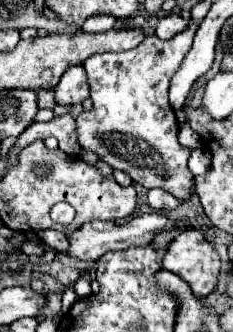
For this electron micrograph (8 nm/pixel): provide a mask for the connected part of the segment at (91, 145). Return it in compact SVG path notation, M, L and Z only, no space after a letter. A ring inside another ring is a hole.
M190 22L184 32L170 40L150 34L128 52L108 52L88 58L82 66L88 74L94 106L76 118L76 138L82 150L96 152L114 170L124 170L134 184L162 188L178 200L188 198L188 192L194 188L194 178L188 172L190 152L178 144L178 124L168 104L168 88L180 60L192 46L196 28Z

